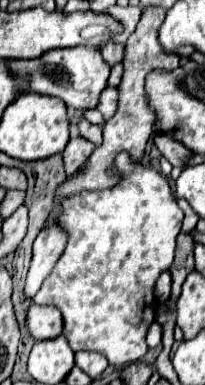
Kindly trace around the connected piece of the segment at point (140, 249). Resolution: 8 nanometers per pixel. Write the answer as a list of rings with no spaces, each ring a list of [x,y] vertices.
[[[126,153],[116,157],[116,167],[124,171],[124,177],[116,187],[104,191],[80,191],[70,197],[70,209],[64,209],[64,199],[60,201],[58,219],[68,231],[70,243],[42,283],[34,303],[54,305],[62,311],[64,337],[74,351],[98,351],[106,355],[110,365],[122,367],[126,363],[134,363],[148,351],[146,329],[154,323],[158,307],[154,299],[154,283],[172,265],[176,235],[180,233],[184,213],[176,205],[168,179],[156,169],[132,163]]]

